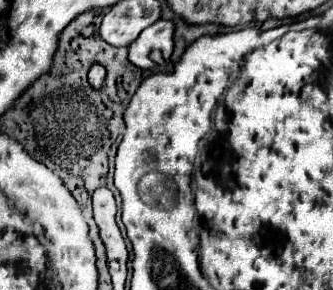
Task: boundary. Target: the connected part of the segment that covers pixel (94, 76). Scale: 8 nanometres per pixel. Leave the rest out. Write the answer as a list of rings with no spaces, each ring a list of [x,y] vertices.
[[[93,64],[91,70],[89,70],[89,82],[91,82],[91,86],[93,88],[101,88],[103,80],[105,80],[105,68],[101,64]]]

